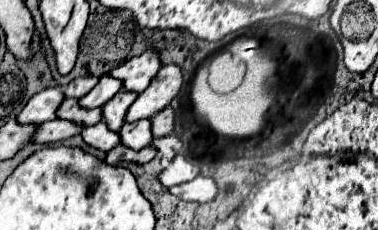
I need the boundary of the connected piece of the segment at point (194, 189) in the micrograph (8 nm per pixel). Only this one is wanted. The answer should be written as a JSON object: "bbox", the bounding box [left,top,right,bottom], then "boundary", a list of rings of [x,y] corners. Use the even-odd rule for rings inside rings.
{"bbox":[168,177,216,203],"boundary":[[[194,177],[192,181],[186,181],[182,185],[174,185],[168,189],[172,195],[184,199],[184,201],[196,201],[196,203],[206,203],[210,201],[210,197],[214,197],[216,193],[216,185],[214,179],[210,177]]]}

